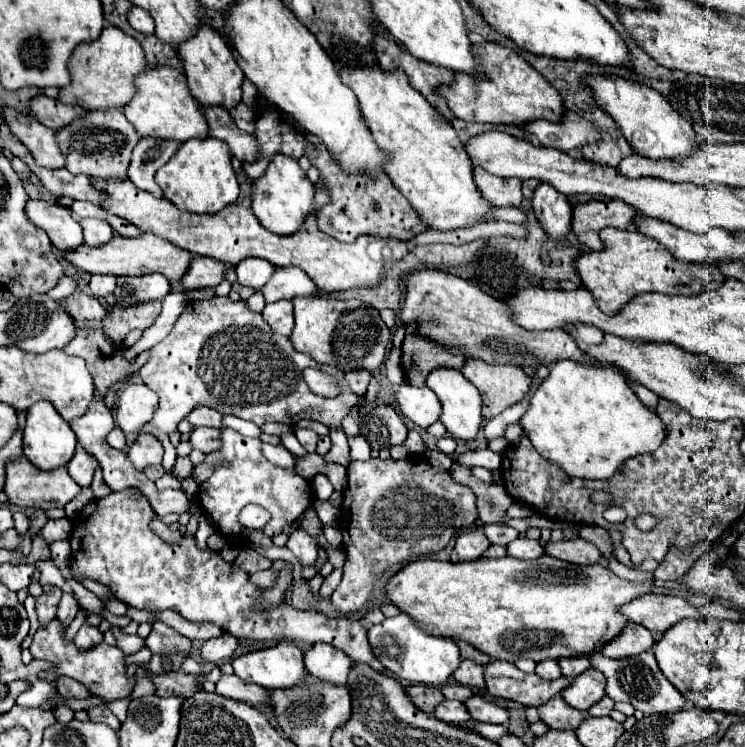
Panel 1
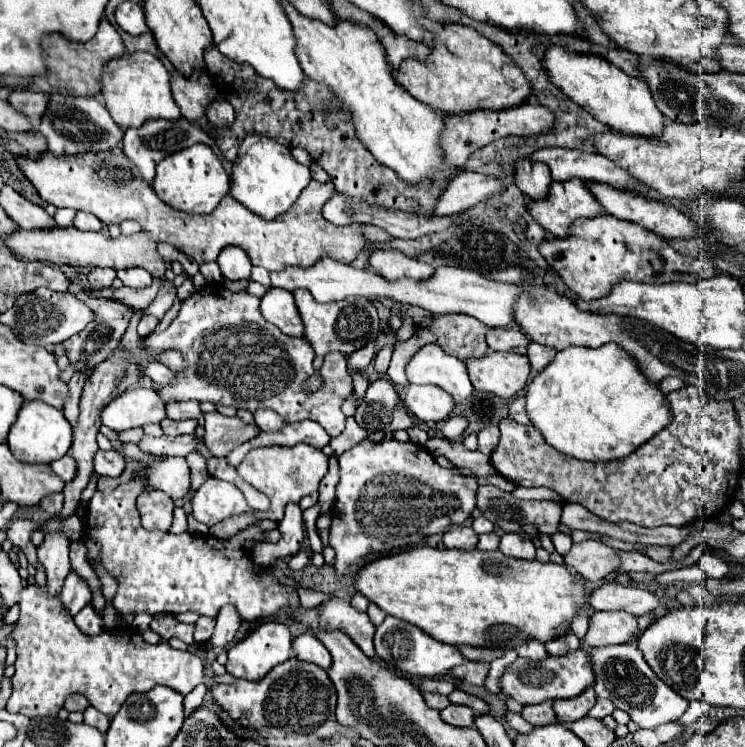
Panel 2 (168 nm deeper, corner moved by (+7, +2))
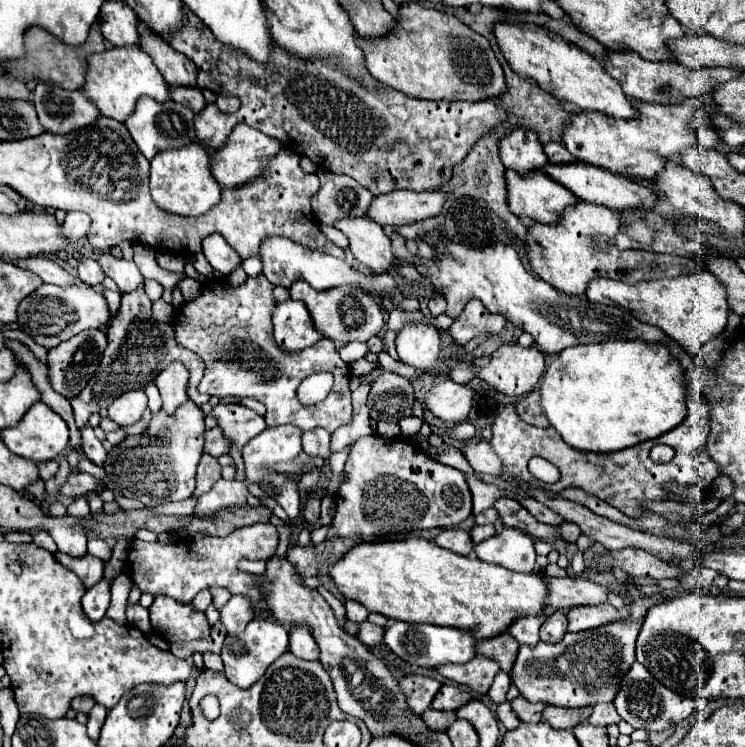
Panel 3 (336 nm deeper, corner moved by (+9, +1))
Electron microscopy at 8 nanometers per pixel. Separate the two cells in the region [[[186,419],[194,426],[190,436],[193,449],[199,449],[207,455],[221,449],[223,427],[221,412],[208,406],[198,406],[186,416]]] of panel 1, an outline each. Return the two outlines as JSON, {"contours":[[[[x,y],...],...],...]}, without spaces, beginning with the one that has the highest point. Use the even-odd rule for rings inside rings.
{"contours":[[[[198,406],[186,416],[187,422],[193,424],[194,428],[197,427],[213,427],[222,428],[222,414],[214,408],[208,406]]],[[[197,427],[191,433],[190,444],[193,449],[199,449],[209,455],[221,449],[222,428]]]]}

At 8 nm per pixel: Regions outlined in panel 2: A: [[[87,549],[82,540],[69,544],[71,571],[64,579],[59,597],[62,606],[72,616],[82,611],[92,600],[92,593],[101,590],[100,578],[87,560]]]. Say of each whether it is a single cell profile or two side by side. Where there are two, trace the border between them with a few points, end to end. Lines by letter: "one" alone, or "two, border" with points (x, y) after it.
A: two, border (71, 571), (74, 571), (82, 578), (91, 593)

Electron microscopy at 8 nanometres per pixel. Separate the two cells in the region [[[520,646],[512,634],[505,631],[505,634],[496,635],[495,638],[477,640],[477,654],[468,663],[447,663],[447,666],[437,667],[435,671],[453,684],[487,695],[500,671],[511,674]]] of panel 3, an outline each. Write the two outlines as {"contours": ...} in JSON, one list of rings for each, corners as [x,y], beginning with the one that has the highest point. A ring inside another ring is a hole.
{"contours":[[[[505,631],[505,634],[496,635],[495,638],[477,640],[476,651],[478,655],[494,659],[501,671],[510,675],[520,646],[512,634]]],[[[476,654],[468,663],[447,663],[447,666],[437,667],[435,671],[450,679],[453,684],[466,686],[480,695],[487,695],[501,667],[494,659]]]]}

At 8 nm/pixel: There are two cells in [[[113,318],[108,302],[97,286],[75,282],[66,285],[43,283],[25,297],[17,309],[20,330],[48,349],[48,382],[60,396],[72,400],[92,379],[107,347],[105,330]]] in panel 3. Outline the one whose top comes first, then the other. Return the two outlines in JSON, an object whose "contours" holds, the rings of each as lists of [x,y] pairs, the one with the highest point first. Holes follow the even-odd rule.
{"contours":[[[[83,282],[66,285],[43,283],[36,291],[25,297],[17,309],[17,322],[20,330],[48,350],[57,347],[63,341],[73,339],[75,335],[83,331],[107,330],[112,318],[103,293],[98,290],[97,286],[86,285]]],[[[92,329],[83,331],[79,335],[75,335],[73,339],[63,341],[57,347],[49,349],[47,355],[49,385],[56,393],[69,400],[80,395],[89,379],[92,379],[94,373],[98,370],[106,347],[107,335],[105,330]]]]}

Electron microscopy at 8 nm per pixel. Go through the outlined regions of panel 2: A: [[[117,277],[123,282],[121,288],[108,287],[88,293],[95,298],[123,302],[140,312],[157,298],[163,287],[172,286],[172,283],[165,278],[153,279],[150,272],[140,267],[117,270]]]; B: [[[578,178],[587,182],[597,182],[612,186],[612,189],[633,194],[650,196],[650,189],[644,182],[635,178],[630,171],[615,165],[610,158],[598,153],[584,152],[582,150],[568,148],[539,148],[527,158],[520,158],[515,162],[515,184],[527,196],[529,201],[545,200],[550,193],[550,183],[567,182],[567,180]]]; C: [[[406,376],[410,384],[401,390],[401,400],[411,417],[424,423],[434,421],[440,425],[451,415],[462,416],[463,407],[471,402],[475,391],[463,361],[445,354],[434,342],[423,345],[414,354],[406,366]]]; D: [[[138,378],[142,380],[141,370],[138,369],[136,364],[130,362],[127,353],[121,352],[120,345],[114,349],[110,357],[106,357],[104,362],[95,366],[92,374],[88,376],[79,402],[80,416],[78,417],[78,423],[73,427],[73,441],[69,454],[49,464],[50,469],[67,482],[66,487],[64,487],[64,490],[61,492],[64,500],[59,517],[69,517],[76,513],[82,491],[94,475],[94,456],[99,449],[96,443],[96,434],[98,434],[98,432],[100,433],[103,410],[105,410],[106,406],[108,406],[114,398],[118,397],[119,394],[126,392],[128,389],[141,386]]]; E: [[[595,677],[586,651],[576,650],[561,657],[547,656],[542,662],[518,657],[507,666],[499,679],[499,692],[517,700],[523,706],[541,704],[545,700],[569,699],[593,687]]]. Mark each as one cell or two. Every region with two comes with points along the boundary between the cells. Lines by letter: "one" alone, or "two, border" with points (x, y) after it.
A: two, border (153, 279), (151, 284), (145, 287), (133, 289), (126, 285), (123, 286)
B: two, border (525, 158), (530, 161), (541, 161), (549, 170), (553, 180)
C: two, border (410, 383), (432, 384), (443, 389), (452, 399), (453, 414)
D: two, border (68, 455), (74, 459), (77, 464), (77, 470), (67, 483)
E: one

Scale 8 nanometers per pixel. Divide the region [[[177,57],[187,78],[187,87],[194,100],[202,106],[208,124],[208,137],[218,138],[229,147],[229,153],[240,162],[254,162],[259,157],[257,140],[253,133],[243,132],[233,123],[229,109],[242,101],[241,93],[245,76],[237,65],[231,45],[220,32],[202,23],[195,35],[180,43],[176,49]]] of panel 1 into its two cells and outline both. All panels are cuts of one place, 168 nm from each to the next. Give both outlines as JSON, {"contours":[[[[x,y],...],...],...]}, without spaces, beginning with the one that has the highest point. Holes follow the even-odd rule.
{"contours":[[[[203,22],[195,35],[177,46],[176,53],[187,78],[187,87],[200,106],[221,105],[229,111],[242,101],[241,84],[245,76],[237,65],[235,53],[228,40],[215,28]]],[[[221,105],[203,106],[208,124],[208,137],[218,138],[229,147],[229,153],[240,162],[254,162],[259,157],[253,133],[243,132],[233,123],[231,115]]]]}

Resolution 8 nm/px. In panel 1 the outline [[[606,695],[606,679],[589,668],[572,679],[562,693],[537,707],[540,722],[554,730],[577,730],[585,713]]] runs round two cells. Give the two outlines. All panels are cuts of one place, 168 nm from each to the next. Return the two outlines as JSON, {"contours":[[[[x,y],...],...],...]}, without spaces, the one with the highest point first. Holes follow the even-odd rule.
{"contours":[[[[589,668],[572,679],[561,693],[563,700],[572,708],[586,713],[606,695],[606,679],[596,669]]],[[[561,693],[537,707],[540,722],[554,730],[577,730],[584,720],[585,713],[572,708],[563,700]]]]}

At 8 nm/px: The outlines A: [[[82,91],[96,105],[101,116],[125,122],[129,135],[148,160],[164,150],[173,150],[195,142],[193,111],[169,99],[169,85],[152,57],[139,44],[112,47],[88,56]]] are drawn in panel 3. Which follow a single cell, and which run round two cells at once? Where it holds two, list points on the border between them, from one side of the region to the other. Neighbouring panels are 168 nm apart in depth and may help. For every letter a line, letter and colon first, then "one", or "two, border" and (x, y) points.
A: two, border (168, 99), (157, 101), (146, 95), (140, 96), (125, 122)

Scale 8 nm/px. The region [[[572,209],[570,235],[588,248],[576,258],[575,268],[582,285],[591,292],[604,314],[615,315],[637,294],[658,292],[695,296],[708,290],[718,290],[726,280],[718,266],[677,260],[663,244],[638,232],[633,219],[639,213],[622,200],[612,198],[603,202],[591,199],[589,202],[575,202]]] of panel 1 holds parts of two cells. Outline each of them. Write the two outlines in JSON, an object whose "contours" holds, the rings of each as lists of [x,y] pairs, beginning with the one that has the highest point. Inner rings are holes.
{"contours":[[[[612,198],[609,202],[591,199],[589,202],[572,204],[570,235],[592,251],[603,249],[599,231],[606,227],[628,230],[634,227],[633,219],[639,213],[622,200]]],[[[606,227],[599,231],[599,235],[603,249],[583,251],[576,258],[575,268],[582,285],[591,292],[597,307],[604,314],[615,315],[637,294],[658,292],[695,296],[708,290],[718,290],[726,280],[718,266],[677,260],[663,244],[642,235],[635,227],[628,230]]]]}

